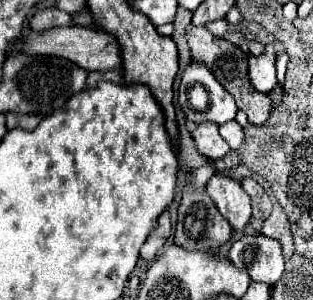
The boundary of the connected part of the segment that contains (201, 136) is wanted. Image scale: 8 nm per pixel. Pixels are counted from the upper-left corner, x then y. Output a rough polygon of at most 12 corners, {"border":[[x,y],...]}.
{"border":[[200,123],[192,137],[198,153],[218,161],[230,151],[218,125]]}

